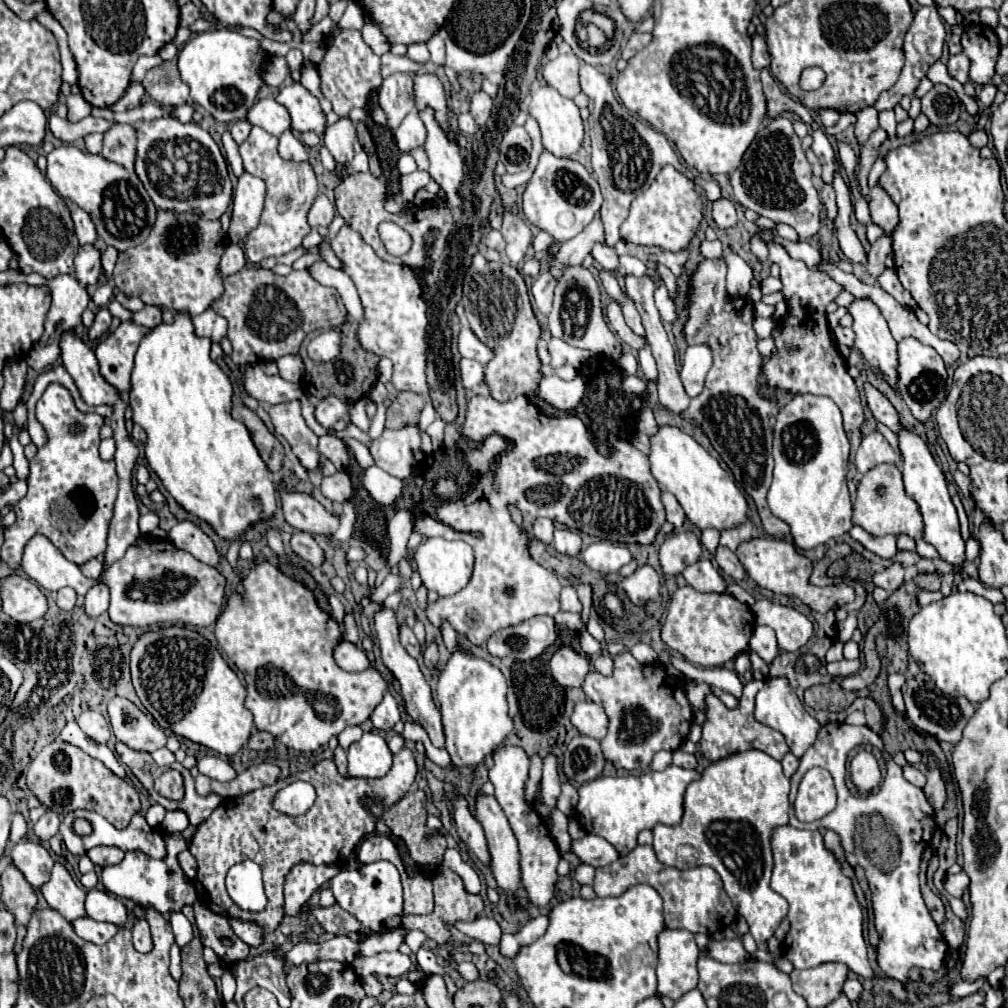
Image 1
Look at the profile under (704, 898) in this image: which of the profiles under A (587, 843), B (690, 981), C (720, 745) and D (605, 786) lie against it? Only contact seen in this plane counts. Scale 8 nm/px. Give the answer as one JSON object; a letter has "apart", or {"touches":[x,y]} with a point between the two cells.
{"A":{"touches":[608,863]},"B":{"touches":[680,928]},"C":"apart","D":{"touches":[629,852]}}

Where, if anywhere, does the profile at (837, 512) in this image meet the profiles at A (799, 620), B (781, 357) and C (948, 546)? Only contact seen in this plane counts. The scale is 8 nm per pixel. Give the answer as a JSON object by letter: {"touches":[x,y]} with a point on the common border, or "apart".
{"A":"apart","B":{"touches":[835,405]},"C":"apart"}

